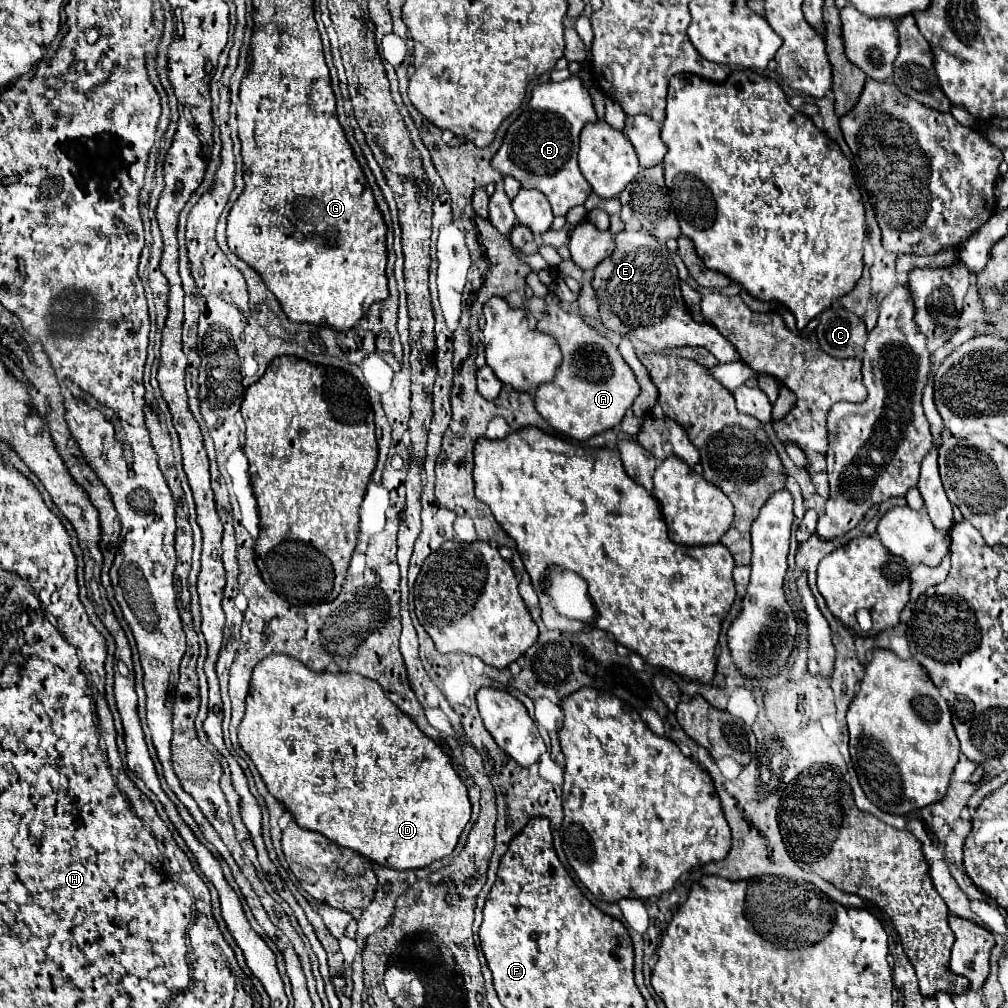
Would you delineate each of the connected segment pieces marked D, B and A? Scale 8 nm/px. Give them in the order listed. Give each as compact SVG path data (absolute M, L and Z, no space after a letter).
M267 656L253 668L253 674L251 674L251 692L247 696L247 710L239 724L239 746L253 760L267 790L293 814L293 820L301 828L319 832L325 838L337 842L339 846L351 848L381 866L389 866L395 870L429 866L431 862L441 860L453 852L463 828L469 822L471 802L469 802L463 780L451 766L451 758L435 740L425 736L407 714L403 714L395 704L389 702L379 682L369 680L357 672L339 672L339 674L313 672L307 666L293 660L291 656Z
M571 76L563 82L545 82L545 84L537 84L533 88L533 96L529 100L529 106L517 116L517 120L507 128L505 138L501 148L497 150L497 154L491 160L491 166L495 170L499 170L503 176L513 176L515 180L521 182L521 188L537 188L541 190L547 200L553 206L553 214L555 216L567 216L567 212L573 206L579 206L587 200L587 196L591 194L591 186L585 182L583 174L579 172L577 166L577 150L579 150L579 132L583 130L585 124L589 122L597 122L595 120L595 110L591 104L591 98L587 94L587 90L583 88L581 80L577 76Z
M555 294L547 296L547 314L539 320L537 330L553 336L563 352L563 364L553 382L539 386L535 396L537 412L563 436L571 440L587 440L617 426L633 400L639 396L639 384L633 370L623 362L619 350L591 328L583 316L567 314L559 308Z

